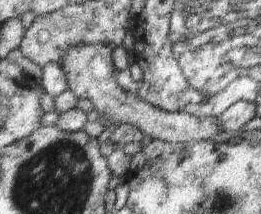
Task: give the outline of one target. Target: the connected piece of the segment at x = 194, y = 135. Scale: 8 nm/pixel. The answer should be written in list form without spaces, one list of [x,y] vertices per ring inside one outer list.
[[[106,44],[72,46],[71,49],[64,53],[62,62],[58,63],[64,75],[66,75],[68,85],[70,85],[68,91],[72,92],[78,100],[88,99],[98,116],[104,115],[106,121],[110,121],[113,125],[119,125],[120,123],[134,125],[138,131],[141,131],[143,135],[149,135],[152,140],[160,140],[169,144],[212,140],[215,133],[221,132],[221,125],[217,117],[199,118],[184,112],[165,112],[157,107],[152,107],[149,103],[136,97],[136,95],[121,90],[115,79],[115,68],[112,62],[113,49],[114,47],[107,46]]]

